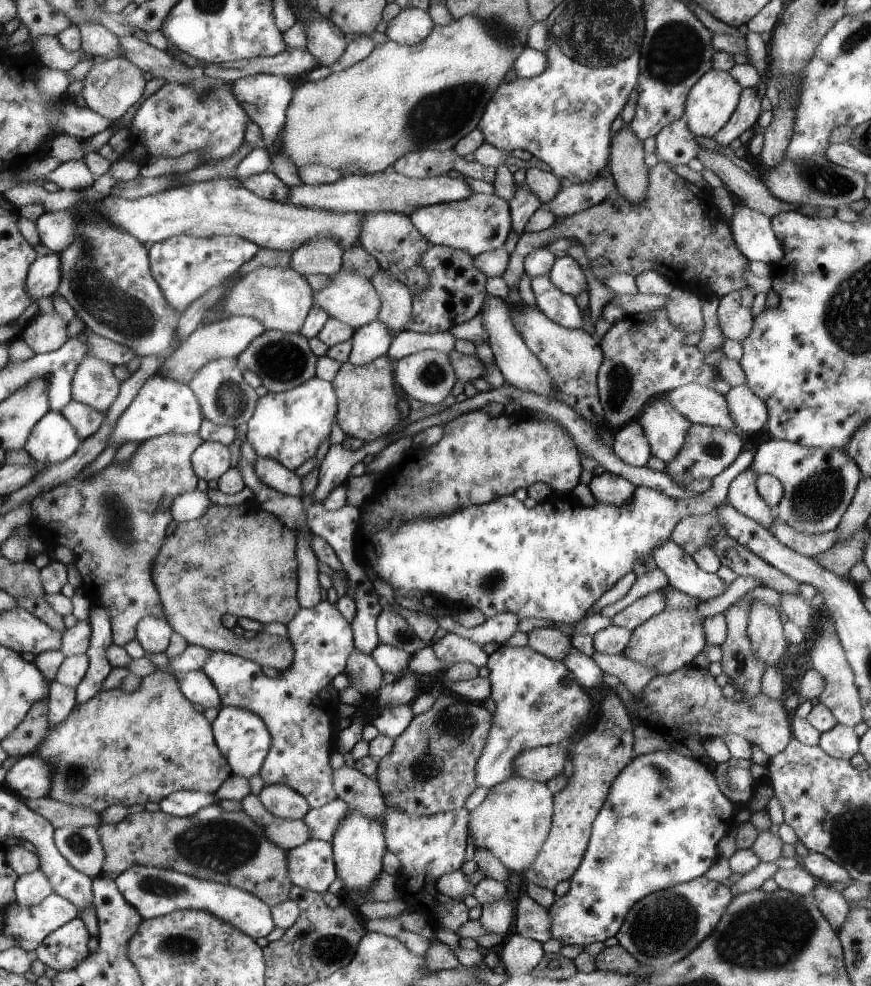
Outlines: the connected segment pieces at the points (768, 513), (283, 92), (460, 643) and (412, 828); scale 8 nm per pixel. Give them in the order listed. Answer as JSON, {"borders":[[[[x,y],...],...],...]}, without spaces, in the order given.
{"borders":[[[[748,468],[733,477],[726,492],[725,502],[767,530],[773,524],[774,510],[760,497],[756,489],[756,474]]],[[[272,74],[247,75],[246,77],[236,80],[233,84],[233,92],[248,112],[251,120],[260,124],[263,129],[263,146],[270,152],[273,161],[272,170],[286,185],[292,189],[305,184],[302,179],[300,168],[292,163],[292,160],[282,151],[282,136],[287,122],[288,106],[295,96],[295,86],[291,80]]],[[[445,633],[432,645],[435,656],[451,665],[454,663],[471,663],[477,668],[487,665],[488,656],[484,653],[480,644],[471,642],[469,639],[454,633]]],[[[388,806],[385,817],[386,842],[397,854],[402,864],[399,873],[401,899],[408,908],[422,912],[429,920],[432,930],[443,927],[456,934],[460,926],[468,922],[463,901],[455,901],[437,892],[436,880],[445,873],[452,873],[465,862],[465,846],[469,836],[468,810],[461,807],[435,813],[428,817],[414,817],[399,807]]]]}

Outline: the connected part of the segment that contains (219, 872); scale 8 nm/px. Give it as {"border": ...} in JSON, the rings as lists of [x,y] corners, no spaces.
{"border":[[[220,803],[203,807],[199,812],[188,817],[176,817],[163,810],[153,812],[144,810],[127,815],[121,822],[109,823],[98,829],[107,855],[102,876],[107,878],[116,880],[121,873],[133,865],[147,865],[239,887],[257,895],[270,907],[280,905],[290,899],[294,882],[288,868],[288,851],[274,843],[268,834],[265,834],[265,829],[245,810],[228,811]]]}

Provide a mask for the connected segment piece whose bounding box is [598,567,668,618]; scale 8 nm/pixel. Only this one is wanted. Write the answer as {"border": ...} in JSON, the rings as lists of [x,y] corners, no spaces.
{"border":[[[657,567],[654,570],[647,571],[642,575],[637,575],[632,586],[627,590],[624,596],[621,596],[619,600],[611,602],[601,608],[598,612],[599,615],[611,618],[615,613],[623,610],[626,606],[629,606],[634,600],[639,597],[645,596],[653,591],[659,591],[668,584],[668,578],[661,572],[661,569]]]}

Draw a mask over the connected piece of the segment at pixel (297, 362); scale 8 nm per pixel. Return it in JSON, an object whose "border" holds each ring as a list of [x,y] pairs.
{"border":[[[267,329],[253,340],[237,357],[239,366],[256,372],[263,381],[263,386],[271,393],[280,393],[294,389],[296,386],[316,376],[318,356],[309,348],[309,339],[303,334],[286,333],[279,329]]]}

